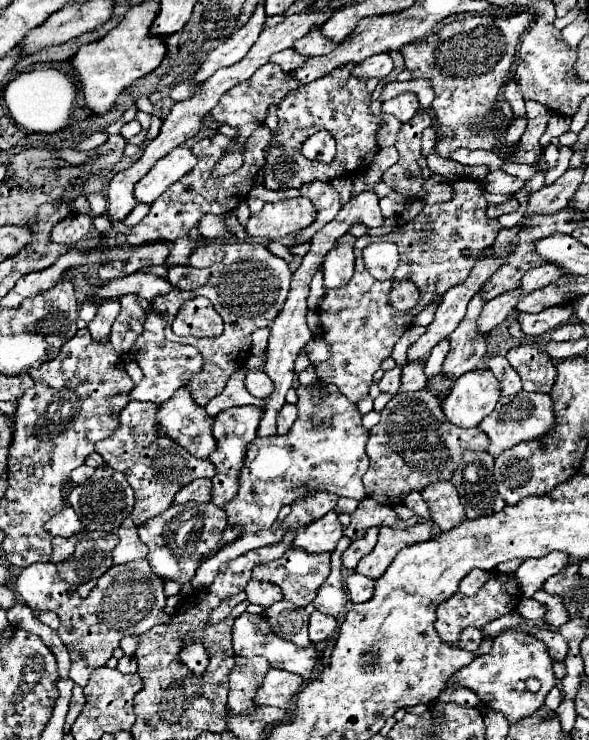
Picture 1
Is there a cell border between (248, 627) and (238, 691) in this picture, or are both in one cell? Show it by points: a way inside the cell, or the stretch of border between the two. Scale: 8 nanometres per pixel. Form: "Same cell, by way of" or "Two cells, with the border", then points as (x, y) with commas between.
Two cells, with the border (238, 656), (244, 658), (251, 658), (256, 656), (265, 657), (265, 659), (269, 661), (269, 663), (271, 664), (272, 668)

